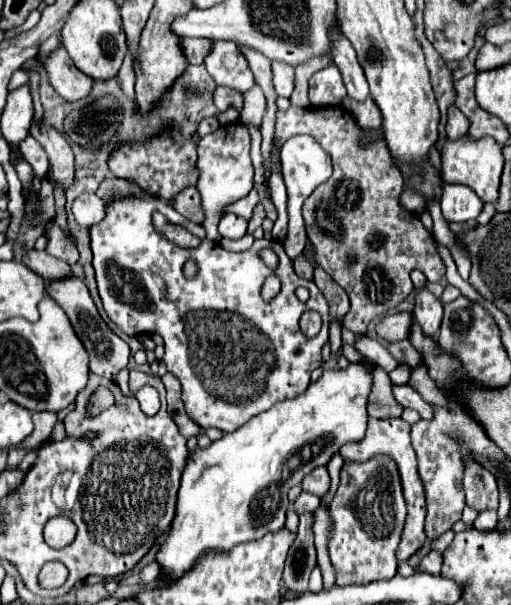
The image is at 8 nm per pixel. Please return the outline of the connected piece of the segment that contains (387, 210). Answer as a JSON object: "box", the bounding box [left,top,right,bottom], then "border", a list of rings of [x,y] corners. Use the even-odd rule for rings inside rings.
{"box":[277,105,445,337],"border":[[[295,105],[287,111],[277,111],[277,141],[285,143],[285,139],[299,133],[313,135],[333,159],[333,175],[305,199],[303,219],[307,237],[315,247],[315,263],[319,263],[351,299],[351,311],[345,315],[343,327],[363,337],[373,317],[387,315],[413,291],[409,279],[413,269],[423,271],[425,277],[435,283],[445,275],[445,263],[439,257],[433,235],[421,221],[415,221],[413,213],[399,205],[403,177],[401,171],[391,165],[391,155],[375,131],[369,131],[373,139],[371,145],[361,149],[361,131],[343,107],[329,115],[321,115],[319,107]]]}

